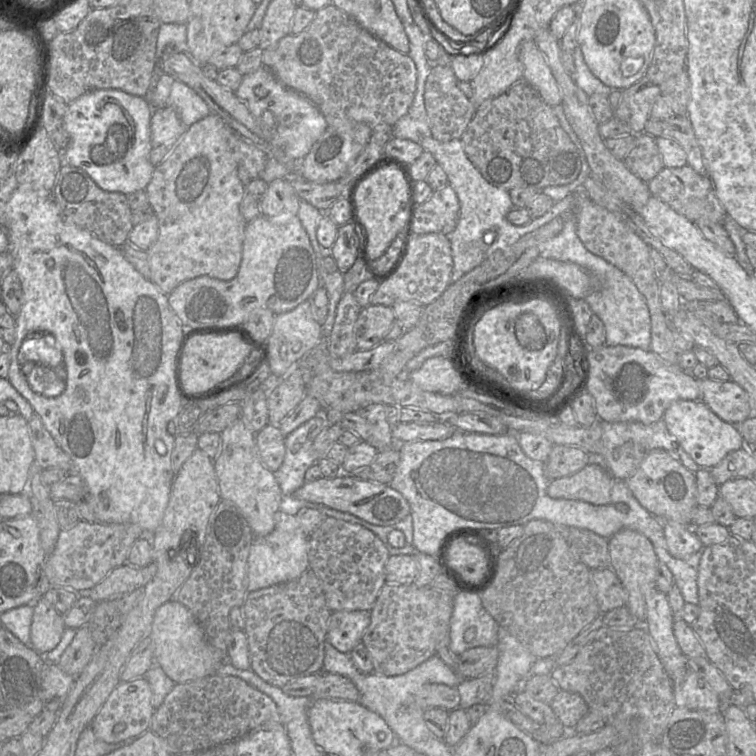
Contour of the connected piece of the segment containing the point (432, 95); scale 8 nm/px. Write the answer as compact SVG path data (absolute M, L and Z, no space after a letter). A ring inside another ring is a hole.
M450 66L432 67L425 82L424 104L432 135L440 141L460 139L476 110L476 105L458 88L458 80Z

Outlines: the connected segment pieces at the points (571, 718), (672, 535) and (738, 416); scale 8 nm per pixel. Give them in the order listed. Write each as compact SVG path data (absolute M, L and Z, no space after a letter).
M560 690L549 705L568 731L571 731L577 722L590 711L581 695L565 690Z
M675 521L663 522L667 546L674 557L687 559L705 547L692 526Z
M696 379L700 400L725 422L742 422L754 414L747 392L732 380Z

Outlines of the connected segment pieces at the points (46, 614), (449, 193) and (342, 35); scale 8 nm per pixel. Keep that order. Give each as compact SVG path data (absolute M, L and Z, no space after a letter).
M39 597L34 605L30 629L32 647L40 654L53 650L59 644L65 628L63 615L45 597Z
M449 185L435 190L429 199L415 205L408 226L409 235L449 234L458 222L460 205L456 192Z
M334 5L326 6L315 11L312 22L300 33L289 34L283 37L274 45L264 49L262 52L262 66L274 74L274 76L286 87L302 94L309 99L322 113L328 127L343 126L344 124L366 123L371 127L380 124L388 124L393 126L402 116L404 116L413 103L417 89L417 70L414 61L408 54L402 54L391 48L382 40L378 39L366 29L361 27L348 14L338 9Z

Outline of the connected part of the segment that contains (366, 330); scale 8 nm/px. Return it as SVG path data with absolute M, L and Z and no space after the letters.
M368 305L359 312L355 323L358 350L370 350L385 341L385 336L396 322L391 307Z

